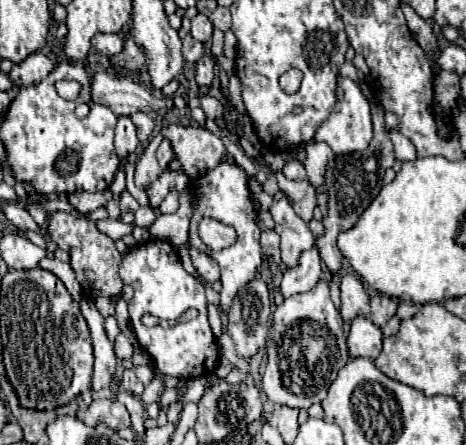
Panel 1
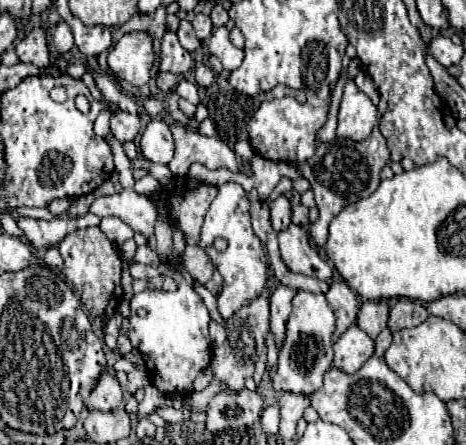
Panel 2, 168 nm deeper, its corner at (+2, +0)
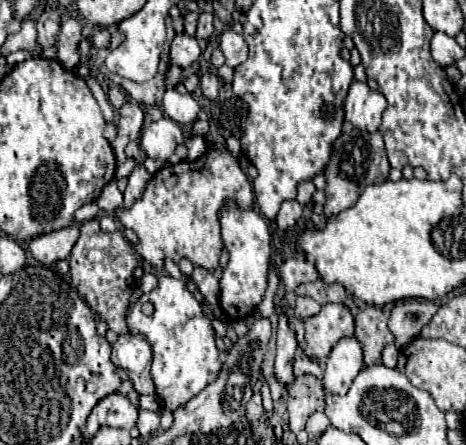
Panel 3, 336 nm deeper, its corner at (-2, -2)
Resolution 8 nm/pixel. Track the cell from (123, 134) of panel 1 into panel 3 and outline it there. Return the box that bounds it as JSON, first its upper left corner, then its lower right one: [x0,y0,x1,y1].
[113,102,143,162]

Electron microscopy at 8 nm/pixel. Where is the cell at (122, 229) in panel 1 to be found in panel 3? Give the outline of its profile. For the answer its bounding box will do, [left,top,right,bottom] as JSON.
[29,224,79,264]

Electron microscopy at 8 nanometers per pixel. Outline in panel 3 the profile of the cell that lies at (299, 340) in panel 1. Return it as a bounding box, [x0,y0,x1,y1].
[295,296,321,320]

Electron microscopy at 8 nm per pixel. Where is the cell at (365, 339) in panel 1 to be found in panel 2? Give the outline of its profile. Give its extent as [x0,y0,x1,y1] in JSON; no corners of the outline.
[333,324,375,374]

